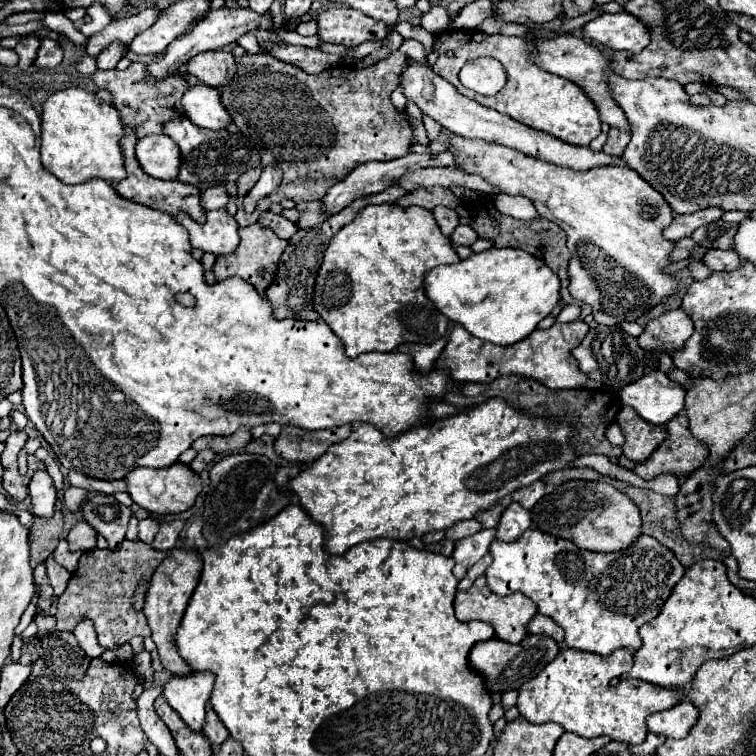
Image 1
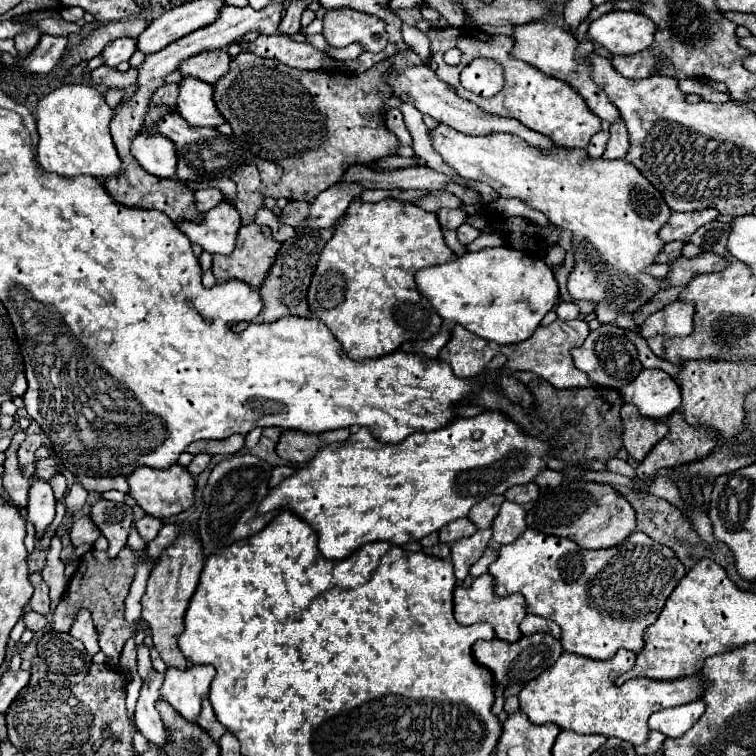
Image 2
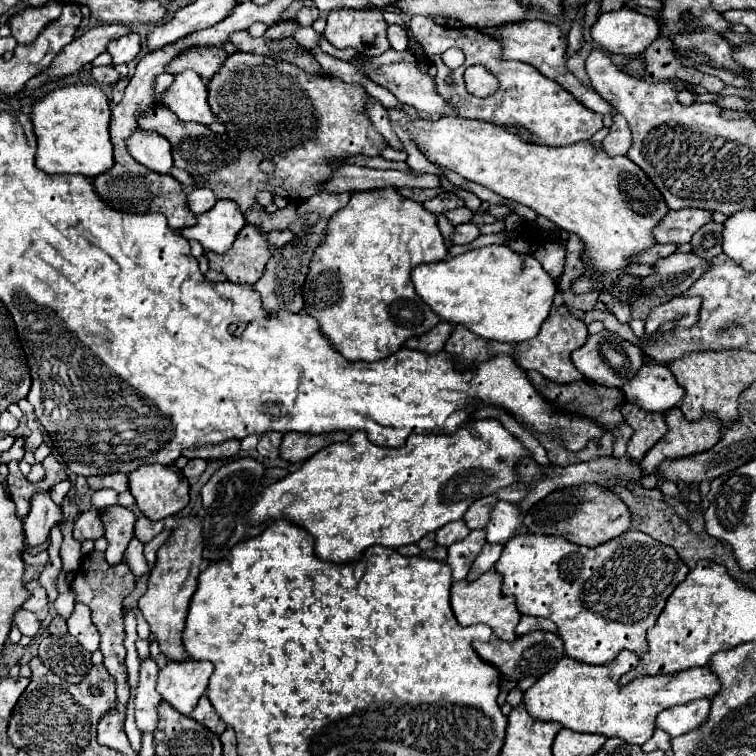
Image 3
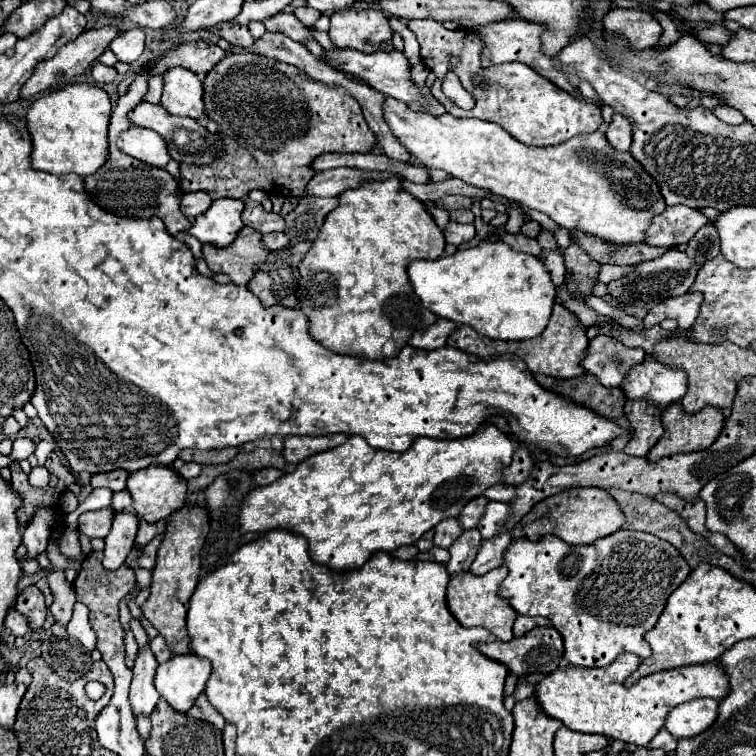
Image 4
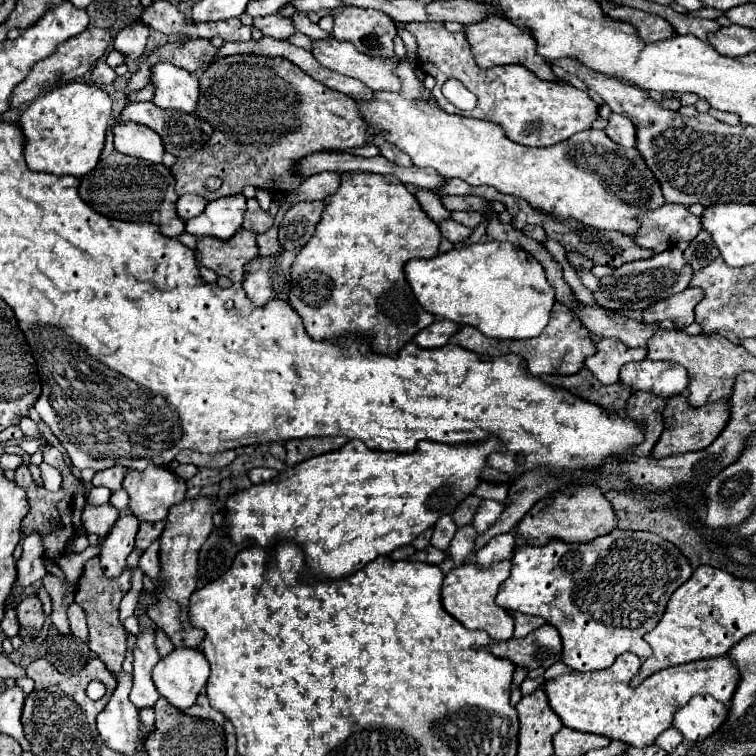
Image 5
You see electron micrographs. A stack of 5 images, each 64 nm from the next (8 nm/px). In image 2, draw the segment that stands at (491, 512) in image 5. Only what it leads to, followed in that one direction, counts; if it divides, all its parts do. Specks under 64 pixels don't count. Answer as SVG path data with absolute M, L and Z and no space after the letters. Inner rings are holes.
M504 500L492 522L492 542L510 544L526 530L526 510L520 504Z

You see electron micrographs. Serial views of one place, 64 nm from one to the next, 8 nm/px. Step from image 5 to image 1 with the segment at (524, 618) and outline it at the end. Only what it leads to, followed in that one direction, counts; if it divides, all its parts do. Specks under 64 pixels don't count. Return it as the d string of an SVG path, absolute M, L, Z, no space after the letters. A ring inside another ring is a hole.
M532 616L532 620L528 622L528 634L546 634L550 638L554 638L558 644L564 642L564 630L560 626L556 626L556 622L548 616Z

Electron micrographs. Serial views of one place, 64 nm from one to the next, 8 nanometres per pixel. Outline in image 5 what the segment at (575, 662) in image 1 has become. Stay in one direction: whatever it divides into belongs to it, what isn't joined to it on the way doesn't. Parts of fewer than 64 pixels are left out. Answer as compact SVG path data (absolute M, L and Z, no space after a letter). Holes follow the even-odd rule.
M620 654L612 668L600 672L570 672L548 680L546 694L550 706L568 728L608 736L610 740L620 740L628 746L646 748L672 726L676 710L688 704L692 696L710 694L718 702L730 702L740 682L740 674L732 658L716 656L660 670L646 678L638 688L632 688L630 678L638 672L640 664L638 656Z

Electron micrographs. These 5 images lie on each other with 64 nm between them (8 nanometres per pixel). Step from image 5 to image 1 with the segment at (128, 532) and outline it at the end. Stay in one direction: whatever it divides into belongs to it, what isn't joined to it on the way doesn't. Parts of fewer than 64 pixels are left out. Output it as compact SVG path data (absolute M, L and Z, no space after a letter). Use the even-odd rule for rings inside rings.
M98 494L84 502L84 520L108 540L110 550L120 548L130 518L132 510L120 504L114 496Z

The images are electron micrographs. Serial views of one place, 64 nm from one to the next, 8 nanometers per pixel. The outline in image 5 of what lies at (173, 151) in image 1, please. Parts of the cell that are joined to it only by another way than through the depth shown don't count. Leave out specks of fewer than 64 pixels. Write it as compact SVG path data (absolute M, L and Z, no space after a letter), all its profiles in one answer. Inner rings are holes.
M116 122L114 124L114 146L118 152L144 158L148 162L162 162L164 146L156 132L148 130L144 124L136 122Z

